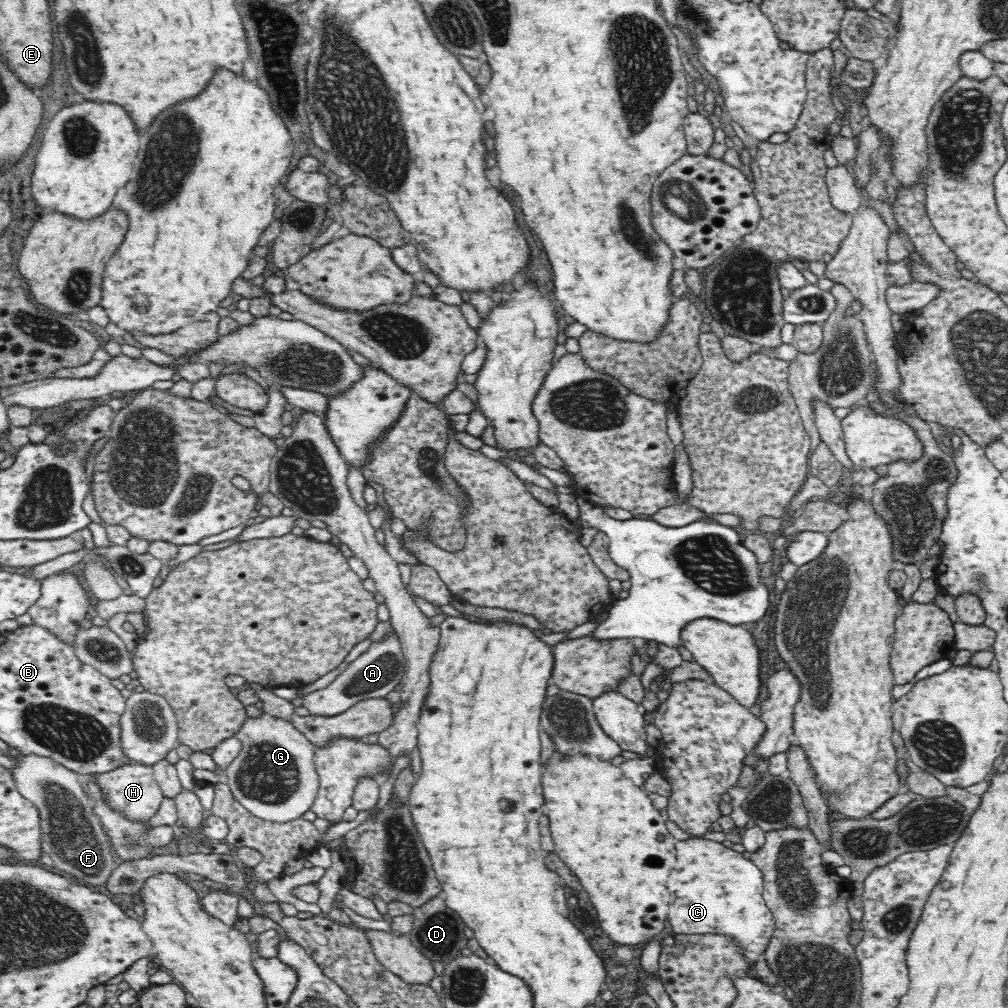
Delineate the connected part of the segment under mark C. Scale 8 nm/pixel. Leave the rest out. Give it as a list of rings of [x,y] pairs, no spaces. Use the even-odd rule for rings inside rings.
[[[690,837],[678,840],[676,864],[668,874],[668,923],[673,933],[722,935],[742,951],[750,963],[765,954],[773,938],[775,920],[763,897],[764,879],[760,869],[742,853],[721,842]]]

